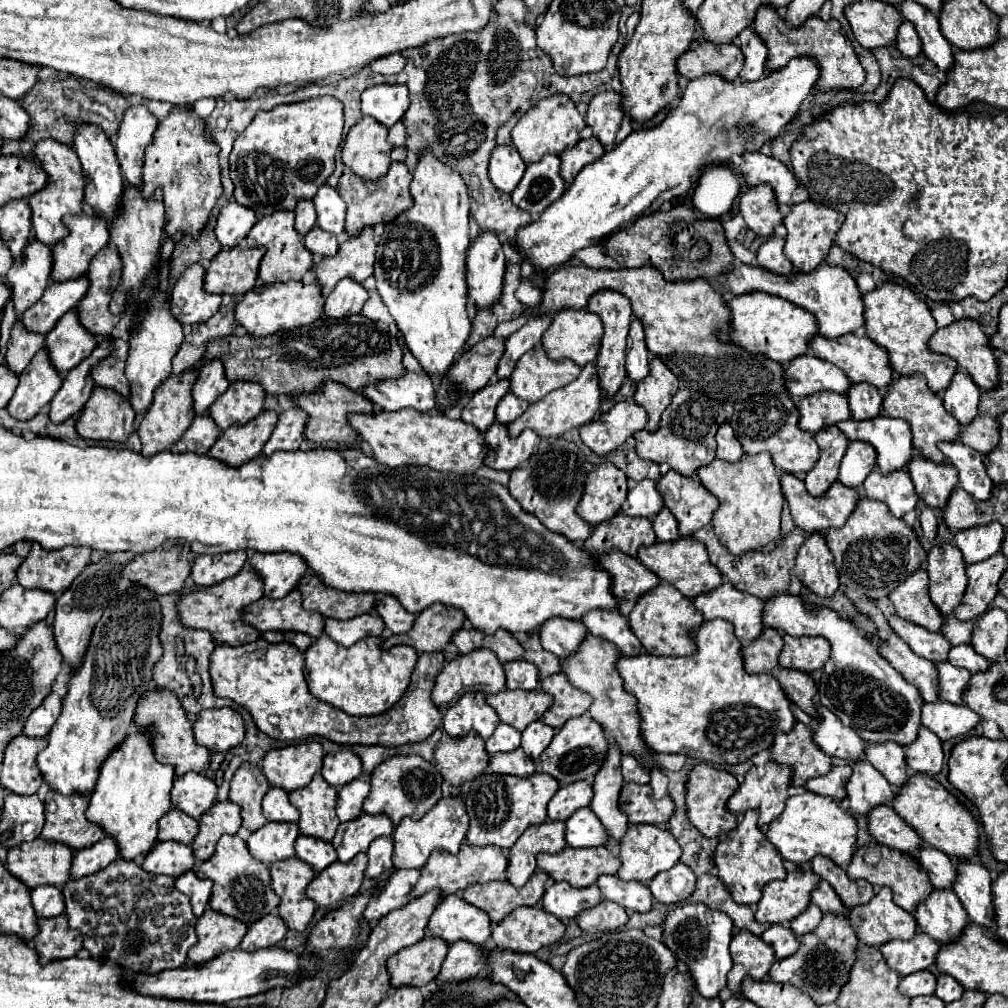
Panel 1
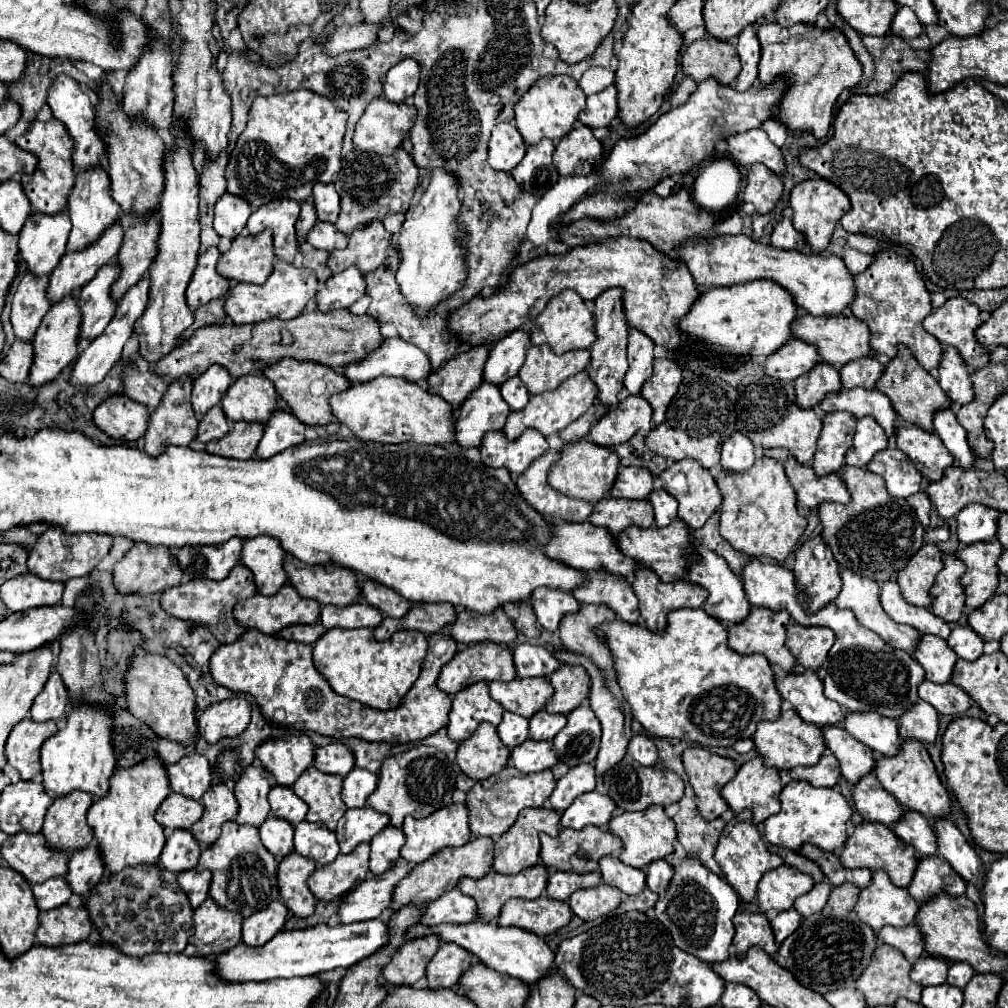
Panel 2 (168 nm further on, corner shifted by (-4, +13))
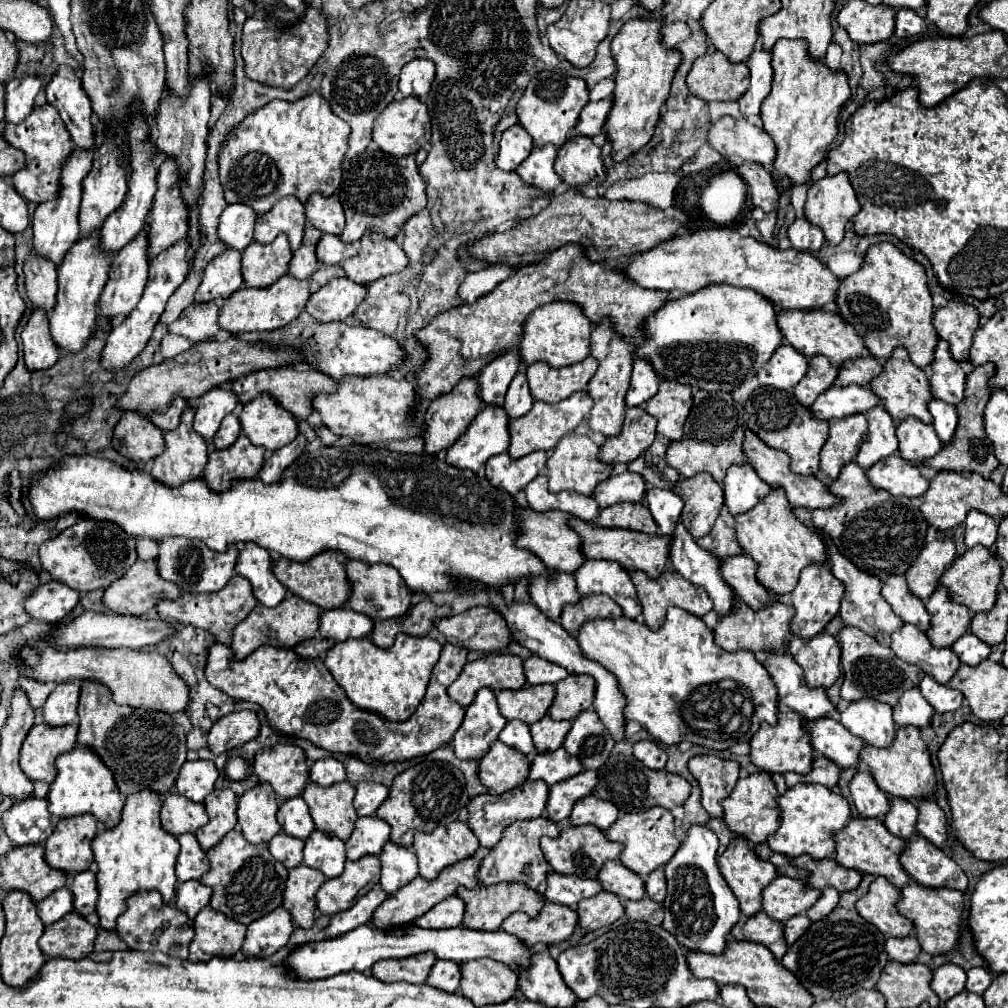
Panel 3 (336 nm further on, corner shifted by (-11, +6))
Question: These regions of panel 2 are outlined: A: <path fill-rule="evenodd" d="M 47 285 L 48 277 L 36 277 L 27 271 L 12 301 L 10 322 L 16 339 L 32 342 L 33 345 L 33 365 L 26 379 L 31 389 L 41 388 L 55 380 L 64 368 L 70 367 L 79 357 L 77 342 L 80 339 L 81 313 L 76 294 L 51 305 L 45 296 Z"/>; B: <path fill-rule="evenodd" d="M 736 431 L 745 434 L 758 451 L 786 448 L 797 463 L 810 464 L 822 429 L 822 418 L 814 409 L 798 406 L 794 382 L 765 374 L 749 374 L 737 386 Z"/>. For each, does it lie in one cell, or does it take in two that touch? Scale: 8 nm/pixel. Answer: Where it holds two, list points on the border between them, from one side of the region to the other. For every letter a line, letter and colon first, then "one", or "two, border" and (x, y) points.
A: two, border (52, 305), (42, 317), (32, 337), (32, 341)
B: one

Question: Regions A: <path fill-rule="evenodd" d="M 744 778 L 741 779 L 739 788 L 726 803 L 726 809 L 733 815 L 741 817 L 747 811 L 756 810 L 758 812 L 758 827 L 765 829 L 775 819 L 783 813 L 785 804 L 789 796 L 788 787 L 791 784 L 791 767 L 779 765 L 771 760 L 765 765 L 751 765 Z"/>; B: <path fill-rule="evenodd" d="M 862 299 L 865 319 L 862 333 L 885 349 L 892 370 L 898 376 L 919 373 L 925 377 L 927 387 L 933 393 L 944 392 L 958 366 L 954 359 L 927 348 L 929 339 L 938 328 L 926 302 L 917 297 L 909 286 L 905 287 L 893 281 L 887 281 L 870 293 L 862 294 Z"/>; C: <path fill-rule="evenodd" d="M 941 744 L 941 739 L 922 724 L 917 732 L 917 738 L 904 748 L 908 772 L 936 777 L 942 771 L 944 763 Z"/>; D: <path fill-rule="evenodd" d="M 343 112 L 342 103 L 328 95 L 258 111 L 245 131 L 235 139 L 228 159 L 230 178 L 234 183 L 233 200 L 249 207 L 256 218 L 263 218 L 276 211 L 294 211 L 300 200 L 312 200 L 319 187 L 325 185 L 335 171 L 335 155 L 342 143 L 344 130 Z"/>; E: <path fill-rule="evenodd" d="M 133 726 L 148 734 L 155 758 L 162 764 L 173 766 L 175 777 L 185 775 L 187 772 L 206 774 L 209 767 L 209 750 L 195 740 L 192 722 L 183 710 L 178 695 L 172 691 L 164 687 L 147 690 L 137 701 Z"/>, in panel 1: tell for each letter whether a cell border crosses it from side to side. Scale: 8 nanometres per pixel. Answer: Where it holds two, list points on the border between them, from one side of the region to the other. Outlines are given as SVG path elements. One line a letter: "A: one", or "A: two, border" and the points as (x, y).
A: one
B: one
C: one
D: one
E: one

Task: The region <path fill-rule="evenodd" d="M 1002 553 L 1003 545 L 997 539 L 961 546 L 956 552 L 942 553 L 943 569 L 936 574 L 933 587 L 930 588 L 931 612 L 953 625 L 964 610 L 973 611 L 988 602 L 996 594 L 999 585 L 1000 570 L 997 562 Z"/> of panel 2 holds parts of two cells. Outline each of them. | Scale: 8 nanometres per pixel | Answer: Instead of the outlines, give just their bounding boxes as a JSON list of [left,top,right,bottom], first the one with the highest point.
[[956,539,1003,610],[931,552,966,625]]

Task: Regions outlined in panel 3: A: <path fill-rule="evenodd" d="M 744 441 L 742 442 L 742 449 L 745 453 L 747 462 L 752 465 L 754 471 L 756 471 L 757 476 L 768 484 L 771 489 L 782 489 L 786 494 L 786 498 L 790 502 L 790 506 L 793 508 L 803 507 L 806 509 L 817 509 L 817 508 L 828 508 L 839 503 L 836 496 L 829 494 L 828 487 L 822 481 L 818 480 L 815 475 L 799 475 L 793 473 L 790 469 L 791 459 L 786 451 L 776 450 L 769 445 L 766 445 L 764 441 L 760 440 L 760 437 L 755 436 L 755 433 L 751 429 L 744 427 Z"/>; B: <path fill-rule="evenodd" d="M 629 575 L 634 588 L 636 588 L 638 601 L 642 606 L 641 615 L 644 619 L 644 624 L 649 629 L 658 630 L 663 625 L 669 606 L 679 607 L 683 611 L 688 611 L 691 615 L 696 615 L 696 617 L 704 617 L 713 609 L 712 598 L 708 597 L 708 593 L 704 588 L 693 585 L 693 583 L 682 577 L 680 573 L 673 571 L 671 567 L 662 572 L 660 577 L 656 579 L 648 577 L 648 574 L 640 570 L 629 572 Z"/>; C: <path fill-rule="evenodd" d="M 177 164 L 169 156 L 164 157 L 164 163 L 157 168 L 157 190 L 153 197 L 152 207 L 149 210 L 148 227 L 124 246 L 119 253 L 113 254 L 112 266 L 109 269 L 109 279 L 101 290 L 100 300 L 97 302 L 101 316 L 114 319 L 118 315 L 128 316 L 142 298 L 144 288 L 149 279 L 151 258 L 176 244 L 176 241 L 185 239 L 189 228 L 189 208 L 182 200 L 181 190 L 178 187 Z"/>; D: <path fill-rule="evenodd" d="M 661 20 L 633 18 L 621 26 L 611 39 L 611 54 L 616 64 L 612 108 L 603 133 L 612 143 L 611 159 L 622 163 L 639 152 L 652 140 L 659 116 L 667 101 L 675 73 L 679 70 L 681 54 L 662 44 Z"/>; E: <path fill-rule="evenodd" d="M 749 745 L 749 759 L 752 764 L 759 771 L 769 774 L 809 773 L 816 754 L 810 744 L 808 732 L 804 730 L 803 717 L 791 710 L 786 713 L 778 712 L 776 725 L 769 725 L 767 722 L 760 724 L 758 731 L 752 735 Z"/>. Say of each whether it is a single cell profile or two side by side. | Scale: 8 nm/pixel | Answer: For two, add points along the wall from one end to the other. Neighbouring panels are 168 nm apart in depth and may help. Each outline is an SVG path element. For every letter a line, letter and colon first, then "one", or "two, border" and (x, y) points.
A: one
B: one
C: two, border (147, 227), (147, 251), (151, 257)
D: one
E: one

